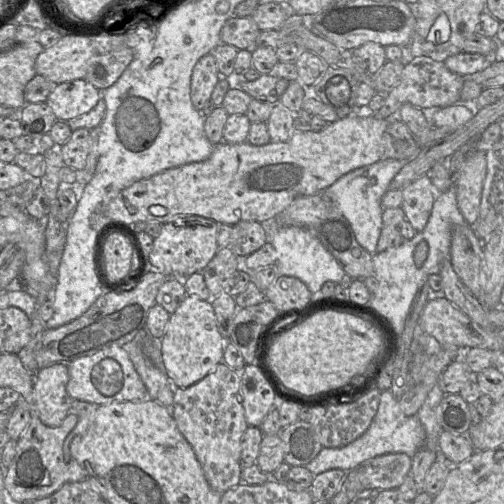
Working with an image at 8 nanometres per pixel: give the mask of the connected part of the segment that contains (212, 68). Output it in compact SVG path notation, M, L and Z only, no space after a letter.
M209 53L201 57L195 64L190 83L190 96L194 107L202 110L210 100L215 85L220 79L214 56Z

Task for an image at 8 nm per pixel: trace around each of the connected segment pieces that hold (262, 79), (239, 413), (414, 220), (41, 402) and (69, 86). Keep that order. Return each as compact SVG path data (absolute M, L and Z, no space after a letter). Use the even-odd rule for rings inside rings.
M261 74L253 81L246 81L240 76L234 75L234 81L252 98L257 98L269 104L279 103L281 95L289 85L289 81L269 74Z
M221 362L197 383L187 388L175 388L171 414L179 431L192 446L213 490L223 494L242 483L241 440L249 425L245 419L245 410L242 404L240 372Z
M427 175L413 181L402 189L401 208L405 218L417 231L423 231L427 225L436 198L437 191Z
M65 363L51 364L35 373L36 411L47 426L60 426L71 410L73 399L67 392L68 381L69 369Z
M85 78L55 84L46 104L57 120L67 121L89 112L101 98L101 91Z

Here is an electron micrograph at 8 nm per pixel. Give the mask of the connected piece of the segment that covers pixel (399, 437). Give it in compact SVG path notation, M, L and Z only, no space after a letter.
M392 391L381 392L378 411L367 431L358 439L340 448L323 447L318 455L306 465L314 475L331 469L350 471L359 468L365 462L384 454L405 453L413 458L424 446L425 430L417 416L406 416Z

